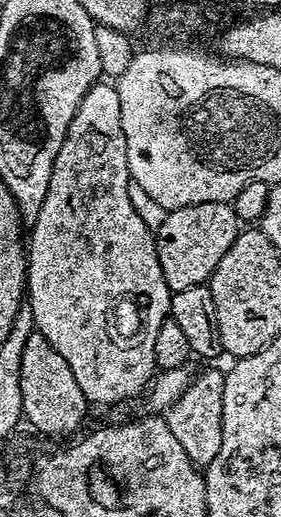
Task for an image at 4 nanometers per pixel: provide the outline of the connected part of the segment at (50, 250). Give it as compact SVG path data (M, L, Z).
M110 82L94 84L80 102L72 122L68 126L68 134L64 138L64 146L60 146L60 154L56 154L56 166L52 166L52 182L48 182L48 194L44 194L44 206L40 206L40 214L28 232L28 259L26 262L26 286L28 303L34 315L34 326L40 335L52 344L52 349L68 362L68 367L76 376L86 399L91 405L122 404L125 400L134 400L149 389L155 375L154 347L156 333L160 330L160 322L170 315L171 291L168 282L164 282L164 270L160 270L160 258L154 245L155 233L146 225L144 217L138 213L134 200L130 197L132 181L128 170L128 146L124 142L124 126L120 126L120 94L117 87Z

